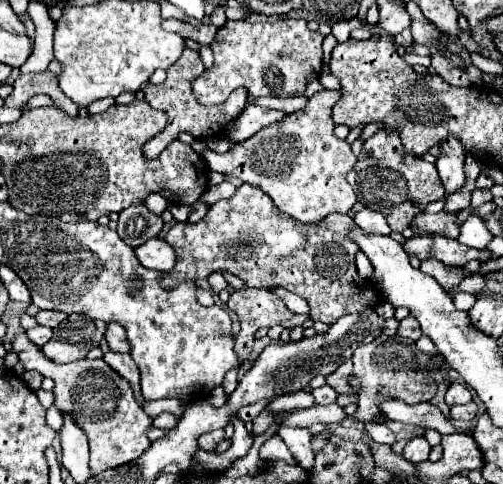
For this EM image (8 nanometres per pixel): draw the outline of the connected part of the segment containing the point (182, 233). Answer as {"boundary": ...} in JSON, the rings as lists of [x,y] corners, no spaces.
{"boundary":[[[244,183],[236,189],[234,197],[216,201],[206,217],[198,223],[176,223],[170,227],[166,233],[166,243],[172,245],[176,251],[176,267],[170,273],[164,273],[160,285],[164,289],[174,289],[180,285],[184,279],[198,281],[206,279],[210,273],[222,273],[228,271],[236,277],[240,277],[248,287],[284,287],[300,297],[304,297],[310,305],[310,319],[312,321],[322,321],[322,323],[336,323],[342,315],[362,311],[366,307],[376,307],[382,303],[382,297],[370,281],[360,279],[356,265],[354,265],[354,255],[358,253],[356,243],[348,241],[348,227],[352,225],[350,215],[340,215],[332,213],[324,217],[320,223],[300,223],[290,219],[288,215],[280,213],[272,199],[264,195],[264,191]]]}

